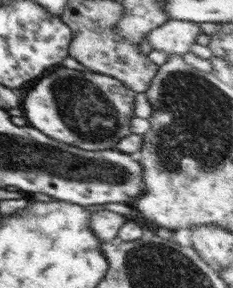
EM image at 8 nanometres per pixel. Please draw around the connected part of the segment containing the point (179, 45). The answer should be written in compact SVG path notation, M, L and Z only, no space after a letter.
M169 19L163 25L149 31L147 41L151 49L161 50L167 56L190 53L191 46L199 41L207 29L197 22Z

